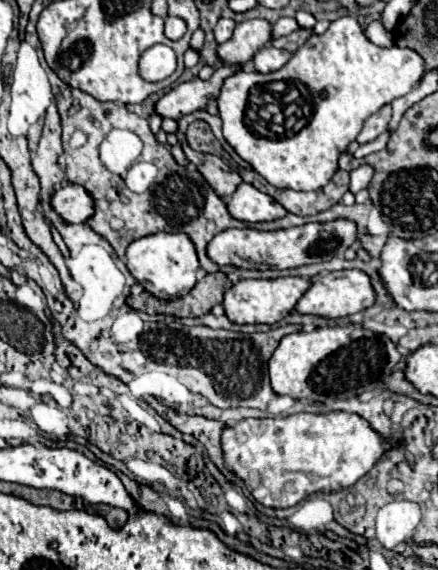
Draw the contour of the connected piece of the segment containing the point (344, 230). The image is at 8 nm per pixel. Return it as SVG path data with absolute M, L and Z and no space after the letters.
M336 220L336 222L326 222L326 224L306 224L306 226L296 226L288 230L274 230L274 232L260 232L252 228L244 230L224 230L222 234L216 234L210 244L206 246L208 258L218 264L238 264L240 260L252 262L252 264L268 264L278 270L286 268L298 268L304 264L318 264L326 262L334 256L344 256L346 248L356 242L356 224L350 220Z

